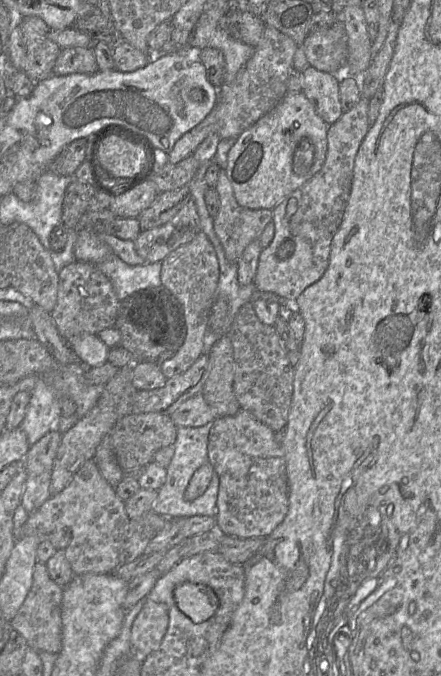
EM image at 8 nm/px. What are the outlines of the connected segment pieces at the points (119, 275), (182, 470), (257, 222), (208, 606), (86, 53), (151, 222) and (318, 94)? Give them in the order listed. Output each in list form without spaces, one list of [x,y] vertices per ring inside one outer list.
[[[112,254],[95,265],[111,280],[120,301],[137,290],[162,285],[161,262],[128,265],[116,254]]]
[[[211,424],[201,427],[178,427],[177,437],[174,443],[174,455],[167,466],[167,477],[164,484],[158,490],[158,496],[152,505],[152,510],[164,517],[183,518],[191,516],[217,516],[217,499],[219,493],[219,476],[215,472],[212,475],[206,491],[193,501],[185,499],[185,492],[195,471],[209,461],[208,444]]]
[[[220,168],[215,190],[220,198],[220,207],[214,218],[214,230],[224,248],[226,259],[232,263],[238,263],[245,248],[252,241],[260,238],[266,225],[272,221],[273,211],[271,209],[249,209],[241,206],[235,198],[225,169]]]
[[[184,582],[174,590],[175,600],[182,612],[194,623],[210,618],[219,607],[219,597],[209,586]]]
[[[92,47],[62,48],[53,67],[53,74],[57,76],[94,74],[97,71],[99,68]]]
[[[188,185],[161,192],[152,204],[137,217],[141,230],[148,230],[168,222],[191,199]]]
[[[311,66],[303,72],[302,93],[314,105],[316,113],[328,124],[335,123],[344,113],[339,98],[341,74],[330,74]]]

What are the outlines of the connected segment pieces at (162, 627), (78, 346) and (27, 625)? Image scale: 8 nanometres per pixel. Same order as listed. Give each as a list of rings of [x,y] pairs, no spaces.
[[[145,600],[131,628],[133,654],[145,657],[156,650],[169,626],[168,608],[163,603]]]
[[[83,333],[66,342],[85,367],[97,367],[107,362],[110,348],[97,335]]]
[[[37,560],[34,566],[32,586],[10,623],[36,652],[58,653],[62,646],[61,606],[63,589],[48,574],[46,563]]]

